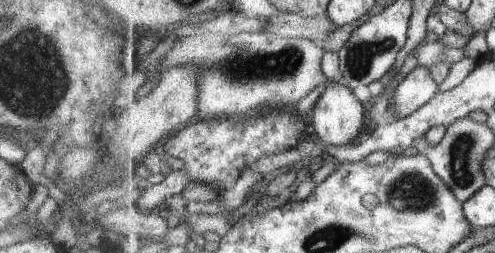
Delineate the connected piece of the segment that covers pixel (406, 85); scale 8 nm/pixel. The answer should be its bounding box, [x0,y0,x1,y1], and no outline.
[395,65,439,121]

